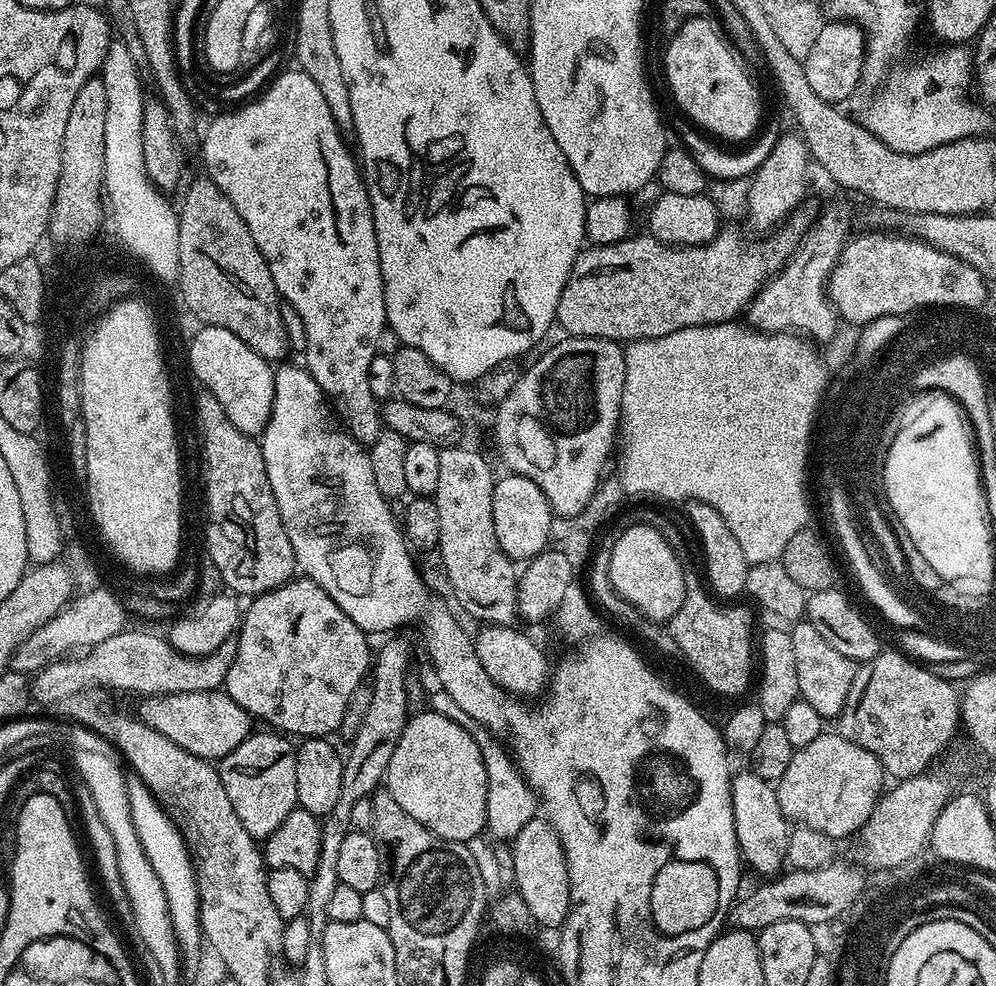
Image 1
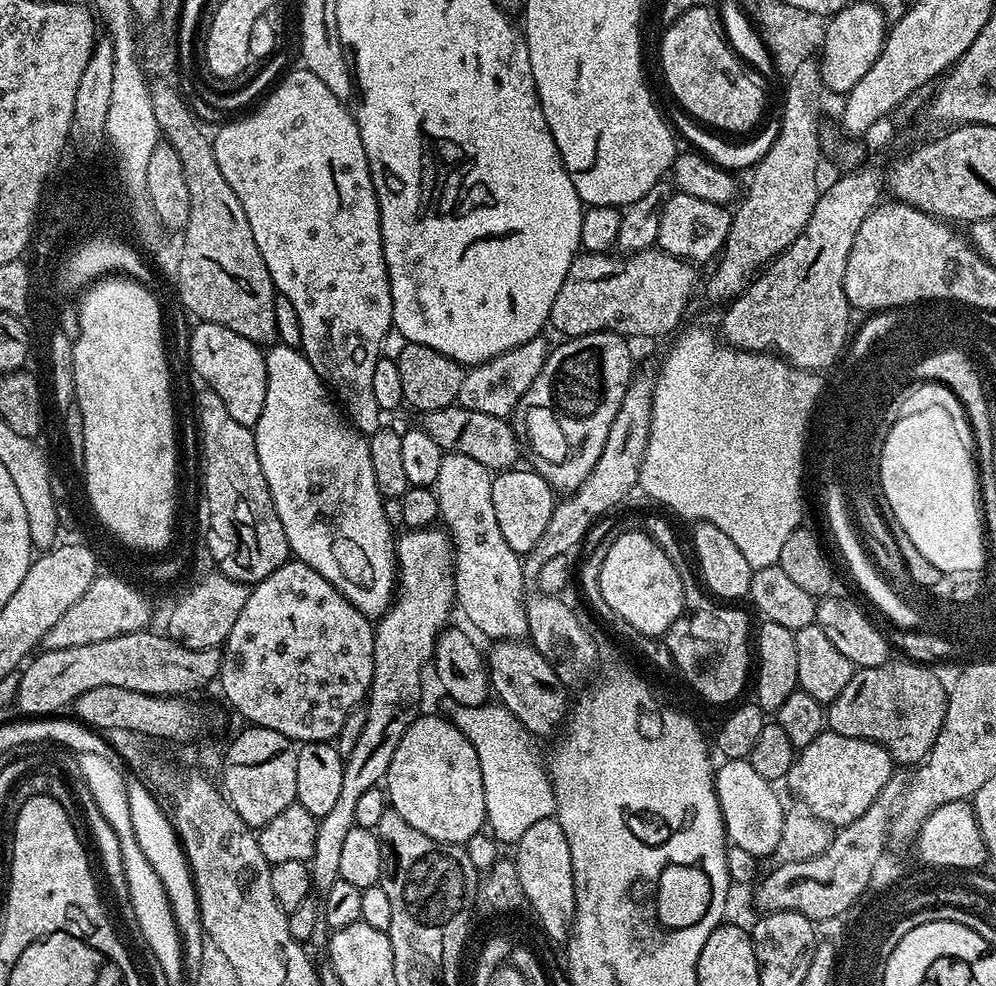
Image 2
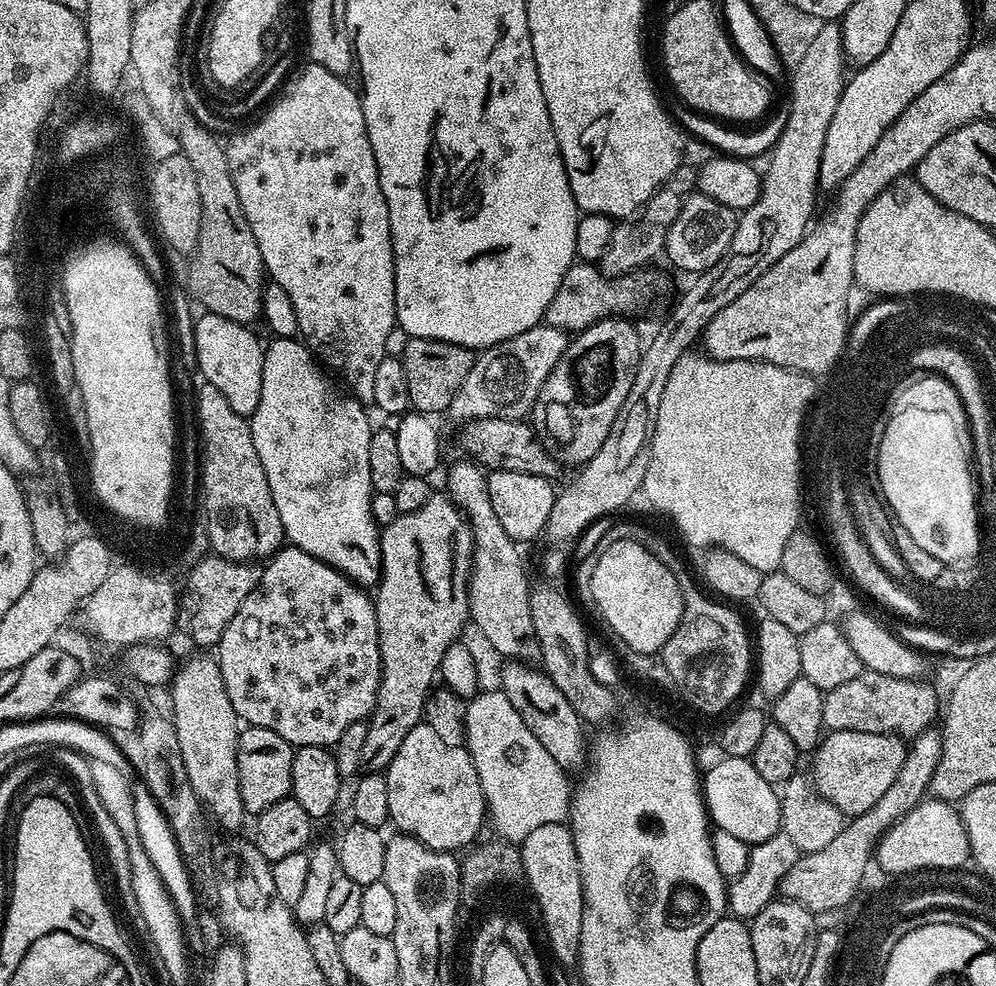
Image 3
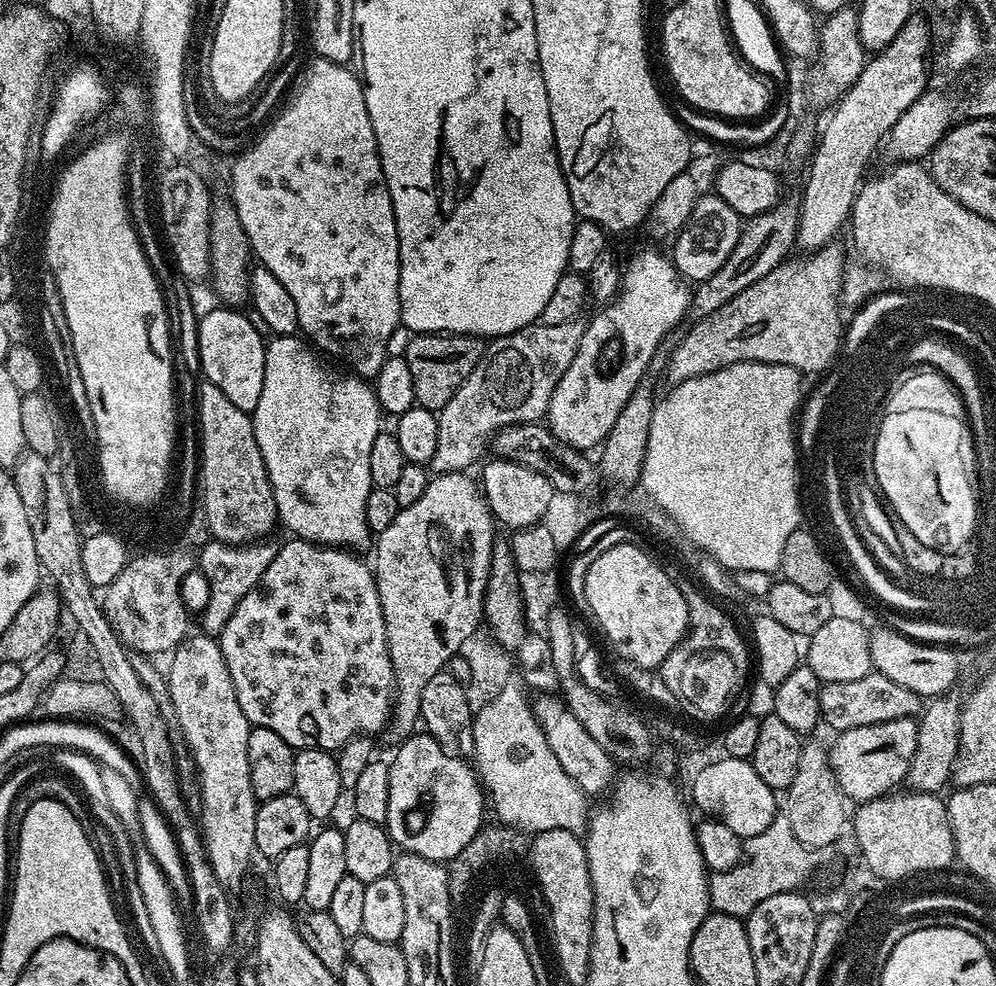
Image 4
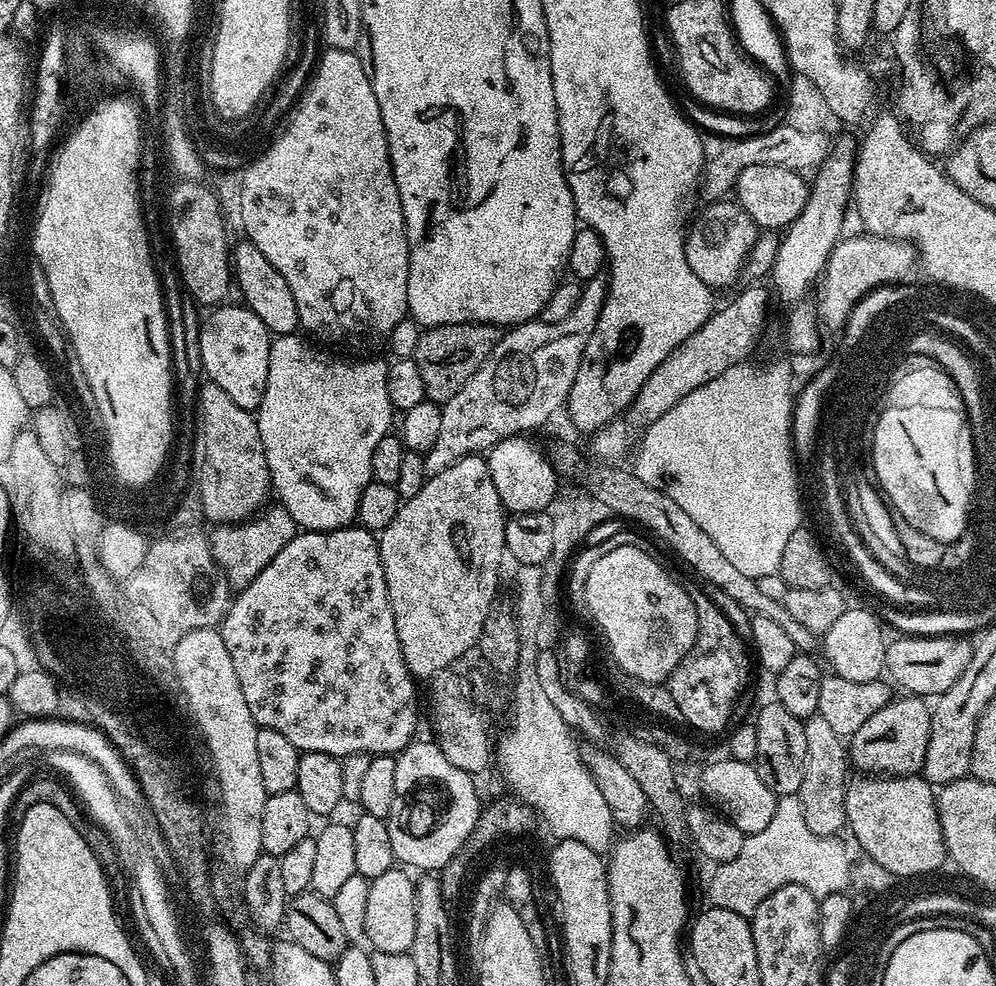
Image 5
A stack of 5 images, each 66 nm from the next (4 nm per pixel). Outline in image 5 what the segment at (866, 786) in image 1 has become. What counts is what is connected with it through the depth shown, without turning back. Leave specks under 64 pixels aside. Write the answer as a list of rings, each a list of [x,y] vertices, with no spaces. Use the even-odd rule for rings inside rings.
[[[900,694],[897,700],[896,697],[889,699],[886,707],[870,714],[870,718],[866,718],[866,722],[862,722],[847,741],[851,763],[855,767],[857,764],[864,774],[887,774],[889,777],[917,775],[924,766],[931,721],[929,705],[921,697]]]

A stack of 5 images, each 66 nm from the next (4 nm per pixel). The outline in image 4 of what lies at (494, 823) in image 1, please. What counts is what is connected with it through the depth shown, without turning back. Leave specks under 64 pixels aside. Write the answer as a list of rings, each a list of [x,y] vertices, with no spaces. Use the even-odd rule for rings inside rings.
[[[514,672],[496,698],[488,702],[484,708],[475,711],[473,750],[478,778],[487,792],[491,807],[492,804],[494,806],[496,818],[507,827],[526,834],[545,832],[550,829],[568,829],[577,834],[581,833],[587,827],[587,819],[590,815],[590,807],[588,808],[586,802],[587,795],[564,772],[560,761],[552,752],[542,725],[537,721],[531,708],[531,701],[526,698],[527,688],[524,676]]]

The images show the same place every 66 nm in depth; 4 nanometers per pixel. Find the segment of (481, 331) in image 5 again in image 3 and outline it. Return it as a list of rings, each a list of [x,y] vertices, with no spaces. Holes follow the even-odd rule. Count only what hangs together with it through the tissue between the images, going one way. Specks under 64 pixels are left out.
[[[417,336],[405,339],[403,342],[404,352],[399,353],[399,358],[402,366],[406,366],[411,407],[425,414],[447,413],[450,402],[454,402],[454,394],[458,394],[462,382],[466,382],[466,374],[470,374],[474,359],[473,349]]]

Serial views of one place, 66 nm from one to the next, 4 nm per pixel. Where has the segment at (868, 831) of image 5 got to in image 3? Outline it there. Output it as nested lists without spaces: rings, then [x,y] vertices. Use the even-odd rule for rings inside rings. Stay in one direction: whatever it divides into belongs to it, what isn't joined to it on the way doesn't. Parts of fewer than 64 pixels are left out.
[[[925,798],[900,817],[884,833],[881,849],[884,867],[897,871],[916,868],[917,865],[945,865],[949,870],[960,870],[969,863],[968,835],[957,805],[947,800]]]

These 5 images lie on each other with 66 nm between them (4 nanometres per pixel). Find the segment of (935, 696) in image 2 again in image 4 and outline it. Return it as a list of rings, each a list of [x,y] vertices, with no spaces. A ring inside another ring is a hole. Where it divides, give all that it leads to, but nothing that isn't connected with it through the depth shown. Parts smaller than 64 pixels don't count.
[[[875,670],[866,678],[858,678],[845,684],[824,684],[820,689],[820,719],[825,725],[829,724],[836,734],[854,730],[854,726],[890,722],[897,720],[899,716],[912,718],[921,708],[922,698],[914,694],[914,690],[906,690],[906,686],[890,682],[890,678]]]

